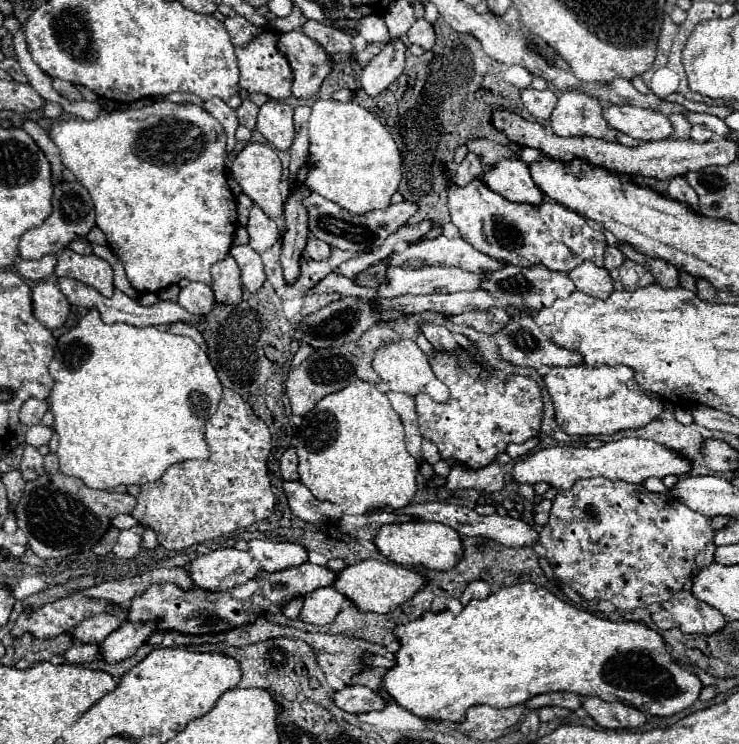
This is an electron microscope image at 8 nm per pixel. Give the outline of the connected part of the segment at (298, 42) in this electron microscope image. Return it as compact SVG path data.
M290 31L280 35L280 51L288 57L294 71L292 95L296 99L308 99L316 95L322 81L334 67L326 49L302 31Z

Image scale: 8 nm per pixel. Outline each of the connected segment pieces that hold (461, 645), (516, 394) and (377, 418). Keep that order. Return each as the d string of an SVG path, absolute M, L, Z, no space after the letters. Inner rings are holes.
M534 583L508 585L508 587L502 587L500 591L488 595L482 601L472 599L458 615L454 615L450 611L426 613L424 617L420 617L416 621L410 621L408 625L398 627L396 635L398 635L402 647L396 653L396 667L392 667L384 677L384 687L398 701L400 707L412 711L414 715L430 717L430 719L442 719L442 721L458 723L458 719L462 719L466 709L472 707L472 705L484 703L484 705L490 705L490 707L514 707L514 705L520 705L520 703L528 701L530 697L534 697L538 693L550 693L550 691L570 691L570 693L576 693L576 695L582 695L582 697L594 695L594 697L600 697L604 701L626 701L628 705L632 705L636 709L642 709L644 713L650 713L650 715L658 717L669 717L688 709L698 699L700 689L702 689L702 681L698 679L698 675L684 669L684 667L680 667L676 663L676 659L670 655L664 637L658 631L650 629L644 621L638 621L638 623L636 621L608 621L608 619L592 615L592 613L588 613L588 611L578 608L570 602L558 599L552 591L548 591L546 587L538 587Z
M434 349L434 353L430 355L430 367L432 367L434 375L450 389L450 399L444 403L436 403L428 395L416 395L414 405L416 405L418 427L420 427L422 437L432 443L440 443L436 447L438 447L442 459L454 459L456 463L466 465L470 469L482 469L482 467L494 463L500 453L506 453L506 447L510 443L524 443L530 437L536 437L540 433L544 403L534 403L542 397L540 385L534 379L524 377L524 375L500 377L494 371L490 371L486 379L478 379L478 377L472 377L460 365L458 355L454 355L450 351L442 351L442 349Z
M356 379L342 391L326 395L320 403L316 403L316 407L304 415L296 453L300 459L300 481L312 491L316 499L344 505L344 513L364 515L366 511L378 507L402 509L416 493L418 461L404 447L402 419L392 409L386 393L382 393L374 383Z

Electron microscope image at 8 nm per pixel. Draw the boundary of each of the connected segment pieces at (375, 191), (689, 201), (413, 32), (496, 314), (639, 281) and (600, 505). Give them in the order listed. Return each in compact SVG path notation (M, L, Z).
M318 99L312 105L308 133L310 133L310 161L316 167L310 169L310 173L306 177L306 185L314 193L318 193L318 195L338 203L342 209L348 209L358 215L368 213L368 211L378 211L378 209L382 211L392 203L390 199L398 191L398 185L402 179L402 157L400 157L400 151L398 151L394 139L390 137L388 129L372 113L368 113L362 105L358 105L354 101L338 103L332 99L328 99L328 101Z
M674 177L670 187L668 187L668 195L680 203L686 203L688 207L692 207L694 213L698 213L698 195L696 191L688 185L688 181L684 177Z
M418 19L410 27L410 31L408 31L408 39L410 39L410 43L420 45L422 49L430 49L434 45L434 39L436 39L436 33L434 33L432 23L426 21L426 19Z
M488 309L488 311L474 311L474 313L464 313L464 315L452 315L450 317L454 323L466 323L474 327L476 331L482 333L498 333L502 327L506 327L512 321L512 315L506 309Z
M626 259L624 263L610 272L612 279L621 282L624 290L633 291L644 285L654 283L654 277L650 275L650 271L646 271L642 265Z
M606 477L580 479L572 489L560 491L554 499L550 519L540 533L540 543L546 549L554 575L570 585L578 595L586 599L606 599L620 609L648 607L652 603L664 603L678 593L690 579L694 559L712 541L714 531L710 517L704 517L680 499L672 495L656 495L642 485L630 485L626 481L612 481Z

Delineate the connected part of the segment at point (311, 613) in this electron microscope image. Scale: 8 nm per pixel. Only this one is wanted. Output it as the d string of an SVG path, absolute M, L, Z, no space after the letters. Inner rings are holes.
M336 587L316 589L304 597L304 607L302 607L300 617L306 623L328 625L340 613L340 607L344 601L346 601L346 595L340 593Z

